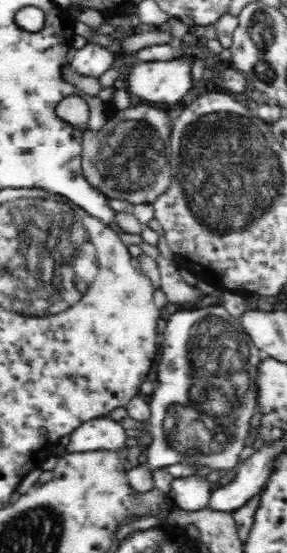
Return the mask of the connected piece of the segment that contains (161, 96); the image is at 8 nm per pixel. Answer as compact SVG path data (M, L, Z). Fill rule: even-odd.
M189 53L174 60L134 64L127 72L127 90L147 102L179 102L193 86L195 58Z

